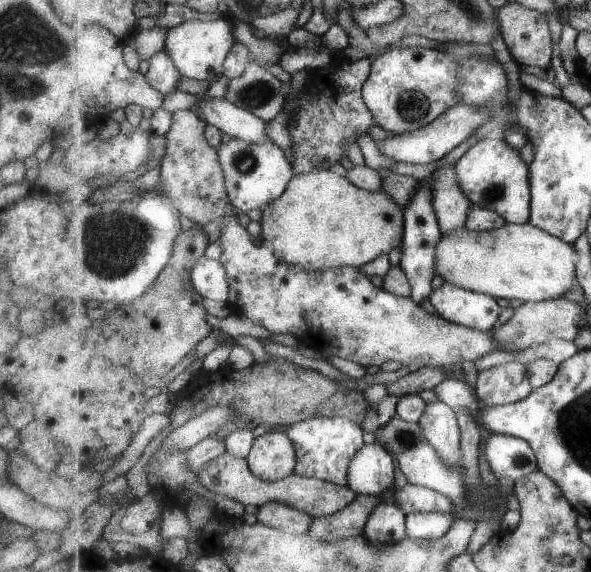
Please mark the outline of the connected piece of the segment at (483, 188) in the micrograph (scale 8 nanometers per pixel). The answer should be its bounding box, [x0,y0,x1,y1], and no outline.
[456,137,532,224]

